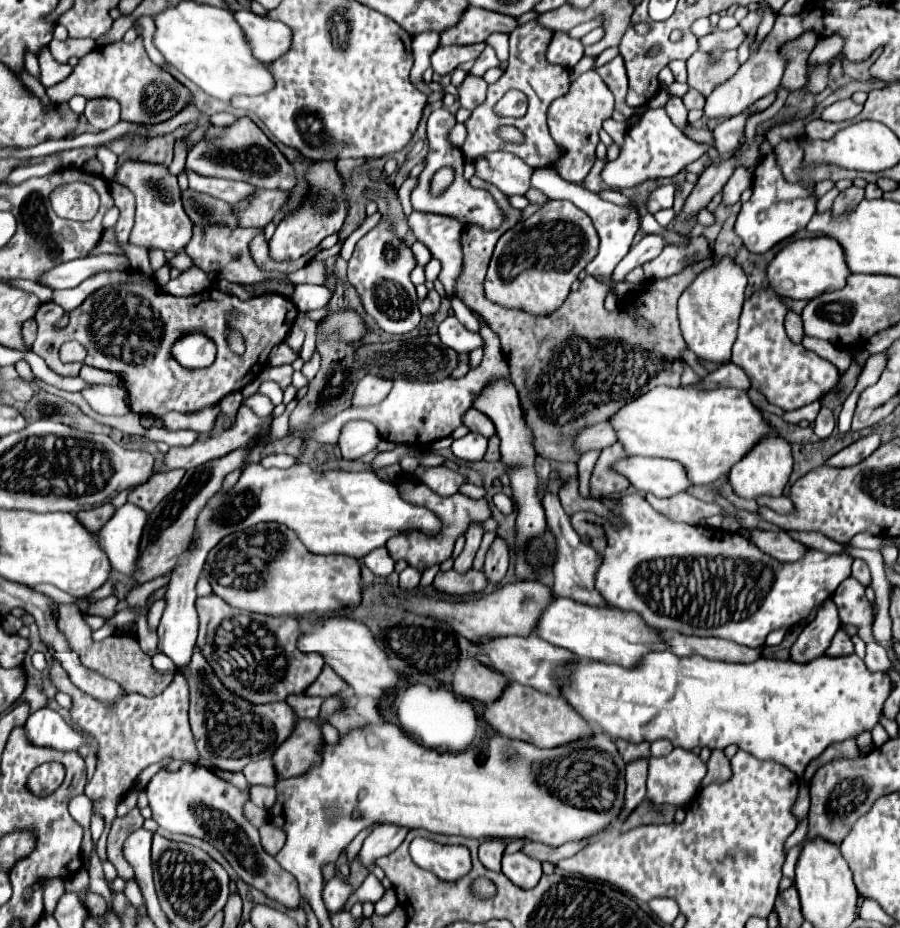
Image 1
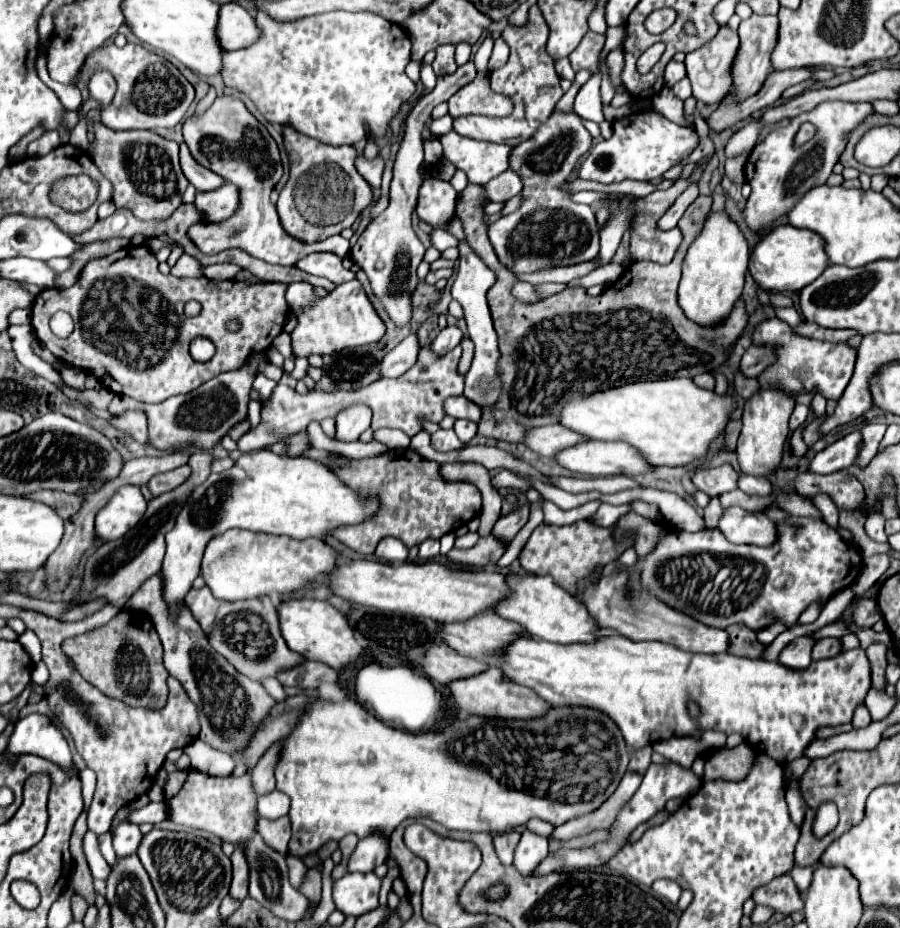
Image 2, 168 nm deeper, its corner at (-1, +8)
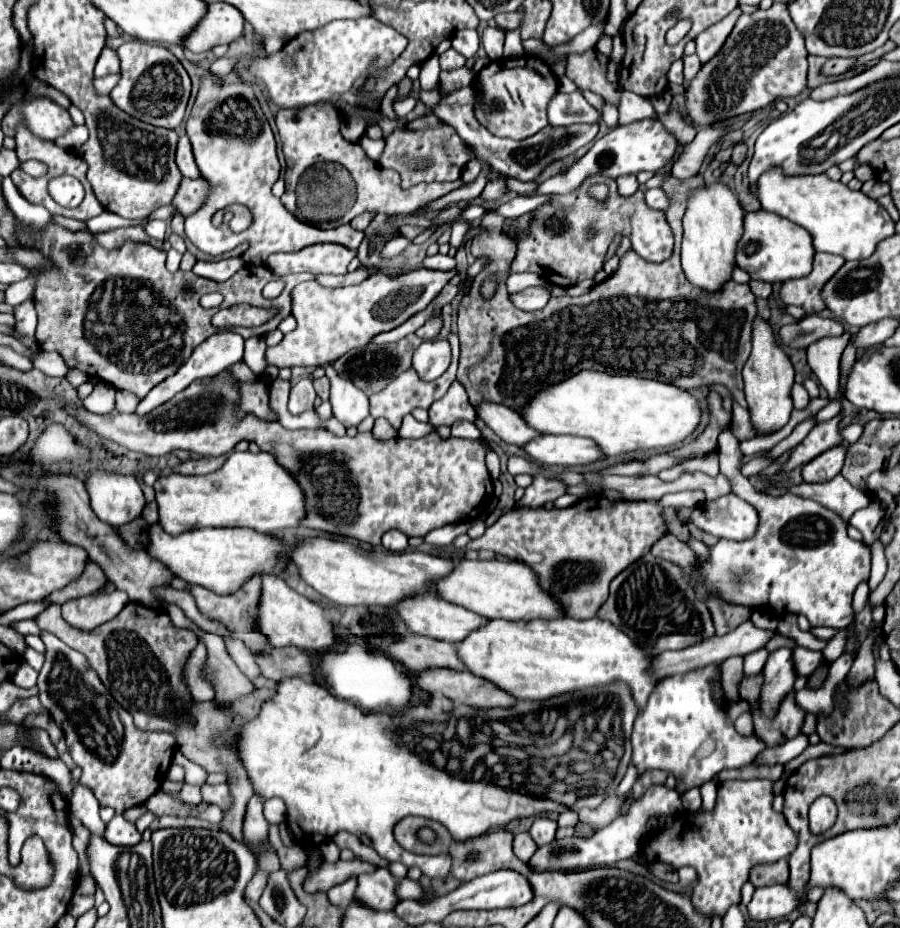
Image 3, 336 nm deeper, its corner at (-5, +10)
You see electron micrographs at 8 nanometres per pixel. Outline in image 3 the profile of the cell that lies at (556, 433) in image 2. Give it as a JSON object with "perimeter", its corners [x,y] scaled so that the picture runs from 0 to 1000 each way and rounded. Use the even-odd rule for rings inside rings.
{"perimeter":[[[538,433],[529,440],[529,444],[531,450],[538,453],[564,478],[582,481],[587,478],[587,474],[593,474],[596,470],[604,470],[604,466],[596,466],[593,461],[587,461],[587,457],[582,457],[582,450],[576,444],[558,435]]]}

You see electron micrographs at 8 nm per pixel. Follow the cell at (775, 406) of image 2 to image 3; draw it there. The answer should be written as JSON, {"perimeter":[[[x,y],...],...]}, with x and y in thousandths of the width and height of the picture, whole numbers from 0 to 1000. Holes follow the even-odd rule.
{"perimeter":[[[840,343],[838,358],[836,358],[836,381],[827,394],[827,420],[829,420],[829,433],[836,459],[840,468],[853,470],[871,461],[880,448],[882,433],[880,433],[880,416],[882,416],[882,397],[878,386],[864,371],[860,369],[858,353],[851,345]]]}

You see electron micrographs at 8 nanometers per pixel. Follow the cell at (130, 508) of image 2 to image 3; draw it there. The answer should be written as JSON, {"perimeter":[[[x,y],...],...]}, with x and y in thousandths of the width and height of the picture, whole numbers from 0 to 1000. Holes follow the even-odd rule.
{"perimeter":[[[102,509],[96,528],[107,556],[133,569],[158,556],[162,545],[156,519],[149,513],[136,513],[127,509]]]}

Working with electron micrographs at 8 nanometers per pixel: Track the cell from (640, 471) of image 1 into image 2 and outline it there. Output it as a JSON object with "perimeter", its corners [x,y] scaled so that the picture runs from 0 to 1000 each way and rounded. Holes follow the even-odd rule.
{"perimeter":[[[651,474],[627,483],[616,491],[616,496],[633,509],[651,513],[707,513],[724,504],[696,476],[669,474]]]}

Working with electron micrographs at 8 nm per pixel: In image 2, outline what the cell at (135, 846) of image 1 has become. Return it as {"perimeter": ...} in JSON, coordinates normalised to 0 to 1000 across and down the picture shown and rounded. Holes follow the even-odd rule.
{"perimeter":[[[133,886],[124,894],[124,907],[127,907],[127,916],[131,922],[133,920],[149,920],[158,907],[158,897],[151,888]]]}

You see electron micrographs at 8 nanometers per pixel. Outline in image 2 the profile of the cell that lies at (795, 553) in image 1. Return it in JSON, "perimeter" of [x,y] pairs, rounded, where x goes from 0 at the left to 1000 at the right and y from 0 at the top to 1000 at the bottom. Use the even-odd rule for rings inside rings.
{"perimeter":[[[811,545],[802,552],[796,567],[813,586],[840,586],[856,588],[862,582],[860,563],[847,552],[831,552],[820,545]]]}

